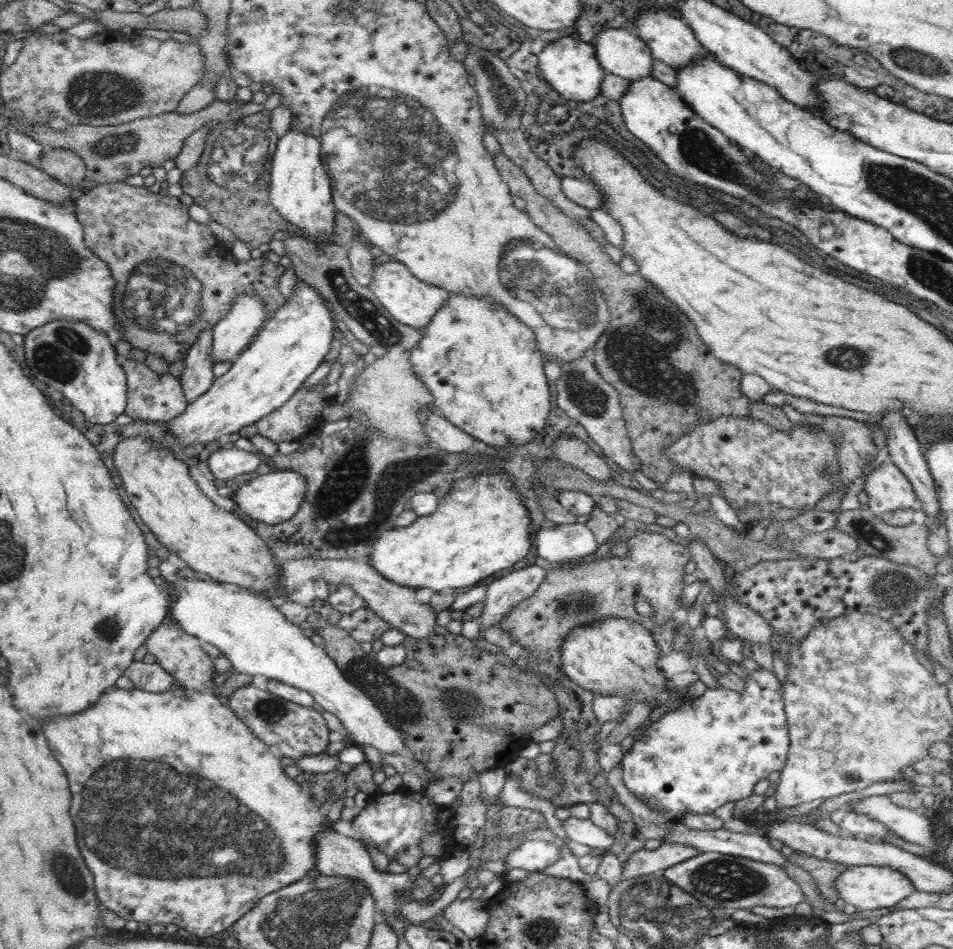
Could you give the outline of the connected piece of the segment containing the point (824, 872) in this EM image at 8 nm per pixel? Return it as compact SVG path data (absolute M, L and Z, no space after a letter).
M794 851L788 858L790 863L796 866L803 867L810 873L810 876L815 880L818 893L822 897L834 905L839 898L838 891L836 891L835 880L844 872L849 866L848 864L840 864L832 862L831 860L822 860L815 856L808 856L802 852Z

